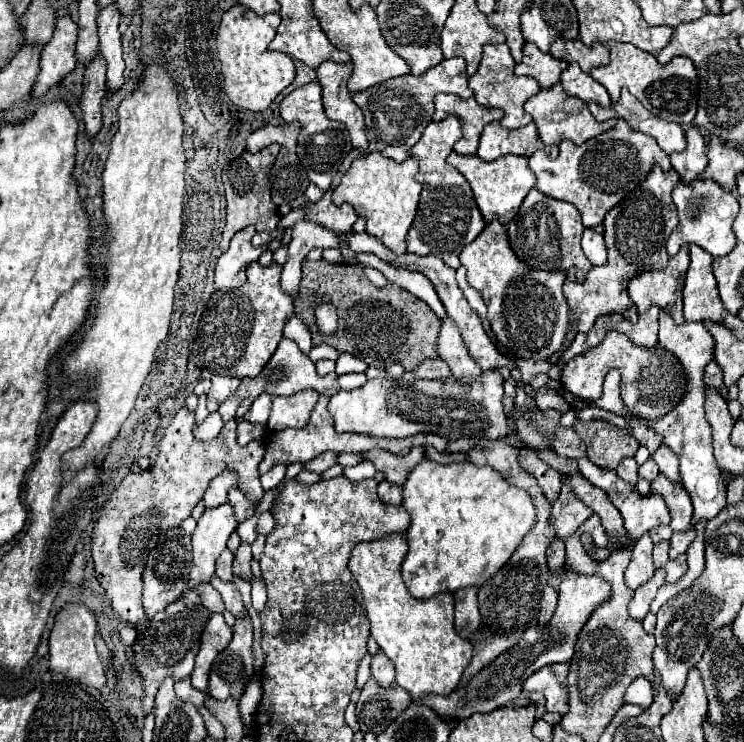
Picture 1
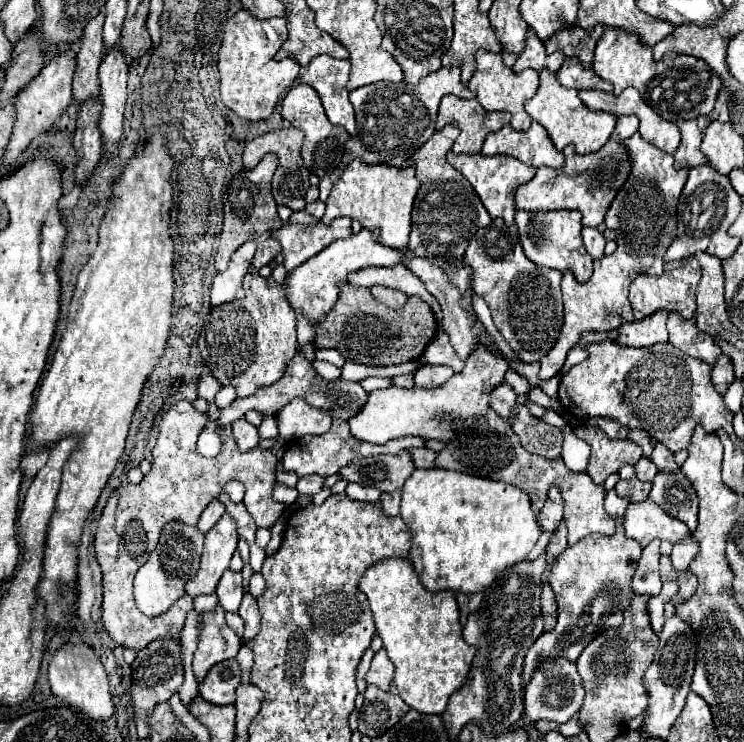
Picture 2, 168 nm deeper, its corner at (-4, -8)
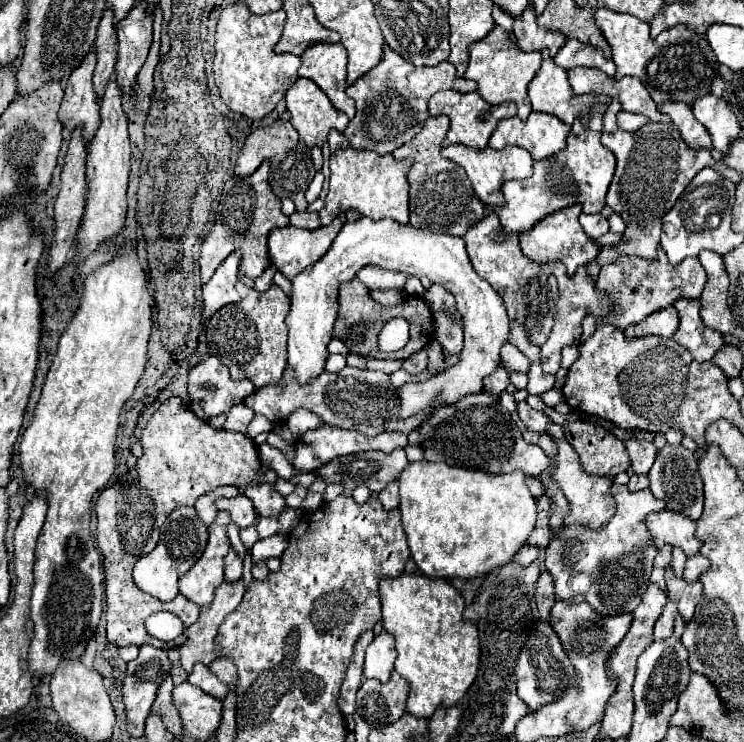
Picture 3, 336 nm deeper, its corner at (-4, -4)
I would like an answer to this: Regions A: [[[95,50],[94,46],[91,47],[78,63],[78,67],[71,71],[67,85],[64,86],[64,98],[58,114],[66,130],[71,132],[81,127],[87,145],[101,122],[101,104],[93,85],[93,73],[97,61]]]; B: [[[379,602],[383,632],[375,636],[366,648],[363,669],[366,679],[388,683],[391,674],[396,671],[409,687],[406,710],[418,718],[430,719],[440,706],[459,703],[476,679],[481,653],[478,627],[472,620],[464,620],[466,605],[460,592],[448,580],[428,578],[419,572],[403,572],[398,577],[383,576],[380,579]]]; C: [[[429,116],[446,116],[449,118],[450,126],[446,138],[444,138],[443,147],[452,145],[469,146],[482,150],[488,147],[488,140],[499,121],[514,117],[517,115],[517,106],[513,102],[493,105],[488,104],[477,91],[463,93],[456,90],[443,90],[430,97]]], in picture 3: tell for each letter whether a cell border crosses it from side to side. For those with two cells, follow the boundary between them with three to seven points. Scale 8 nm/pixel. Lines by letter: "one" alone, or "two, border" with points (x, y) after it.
A: one
B: two, border (383, 631), (388, 632), (394, 641), (396, 650), (395, 670)
C: one

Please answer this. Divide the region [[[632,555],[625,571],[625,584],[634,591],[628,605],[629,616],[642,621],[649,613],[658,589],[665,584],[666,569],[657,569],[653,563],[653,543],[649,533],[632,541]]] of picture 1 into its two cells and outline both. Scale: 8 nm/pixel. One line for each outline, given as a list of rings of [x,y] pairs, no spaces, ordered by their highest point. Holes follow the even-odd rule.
[[[649,533],[643,534],[639,540],[632,541],[632,555],[625,571],[625,584],[630,590],[636,590],[654,576],[653,543]]]
[[[656,569],[654,576],[648,582],[633,590],[634,595],[628,605],[629,616],[634,617],[635,620],[644,620],[658,589],[662,587],[662,584],[665,584],[666,573],[666,569]]]

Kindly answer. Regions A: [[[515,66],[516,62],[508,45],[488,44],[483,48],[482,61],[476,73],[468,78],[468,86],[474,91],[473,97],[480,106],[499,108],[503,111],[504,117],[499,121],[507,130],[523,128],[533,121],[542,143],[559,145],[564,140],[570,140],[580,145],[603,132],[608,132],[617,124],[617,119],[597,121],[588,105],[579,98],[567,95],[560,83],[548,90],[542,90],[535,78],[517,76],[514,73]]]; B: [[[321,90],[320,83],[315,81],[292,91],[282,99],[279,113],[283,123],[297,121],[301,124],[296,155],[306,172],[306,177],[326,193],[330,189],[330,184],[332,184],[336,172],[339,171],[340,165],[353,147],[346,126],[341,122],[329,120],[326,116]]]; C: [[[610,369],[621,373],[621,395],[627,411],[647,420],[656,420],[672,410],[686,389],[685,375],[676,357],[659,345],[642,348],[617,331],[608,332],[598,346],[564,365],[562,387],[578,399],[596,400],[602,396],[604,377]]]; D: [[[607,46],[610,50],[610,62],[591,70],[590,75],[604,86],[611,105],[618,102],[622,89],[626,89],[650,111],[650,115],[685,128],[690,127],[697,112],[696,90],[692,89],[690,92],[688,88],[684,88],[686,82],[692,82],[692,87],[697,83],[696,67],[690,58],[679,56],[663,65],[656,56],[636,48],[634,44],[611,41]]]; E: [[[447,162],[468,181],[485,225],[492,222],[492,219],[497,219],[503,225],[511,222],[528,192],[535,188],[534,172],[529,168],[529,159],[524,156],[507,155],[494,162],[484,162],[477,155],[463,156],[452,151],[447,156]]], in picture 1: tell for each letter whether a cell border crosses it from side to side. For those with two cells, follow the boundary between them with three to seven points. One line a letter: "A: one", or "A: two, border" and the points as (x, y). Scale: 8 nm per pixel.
A: two, border (541, 89), (523, 104), (523, 109), (532, 120)
B: one
C: one
D: one
E: one

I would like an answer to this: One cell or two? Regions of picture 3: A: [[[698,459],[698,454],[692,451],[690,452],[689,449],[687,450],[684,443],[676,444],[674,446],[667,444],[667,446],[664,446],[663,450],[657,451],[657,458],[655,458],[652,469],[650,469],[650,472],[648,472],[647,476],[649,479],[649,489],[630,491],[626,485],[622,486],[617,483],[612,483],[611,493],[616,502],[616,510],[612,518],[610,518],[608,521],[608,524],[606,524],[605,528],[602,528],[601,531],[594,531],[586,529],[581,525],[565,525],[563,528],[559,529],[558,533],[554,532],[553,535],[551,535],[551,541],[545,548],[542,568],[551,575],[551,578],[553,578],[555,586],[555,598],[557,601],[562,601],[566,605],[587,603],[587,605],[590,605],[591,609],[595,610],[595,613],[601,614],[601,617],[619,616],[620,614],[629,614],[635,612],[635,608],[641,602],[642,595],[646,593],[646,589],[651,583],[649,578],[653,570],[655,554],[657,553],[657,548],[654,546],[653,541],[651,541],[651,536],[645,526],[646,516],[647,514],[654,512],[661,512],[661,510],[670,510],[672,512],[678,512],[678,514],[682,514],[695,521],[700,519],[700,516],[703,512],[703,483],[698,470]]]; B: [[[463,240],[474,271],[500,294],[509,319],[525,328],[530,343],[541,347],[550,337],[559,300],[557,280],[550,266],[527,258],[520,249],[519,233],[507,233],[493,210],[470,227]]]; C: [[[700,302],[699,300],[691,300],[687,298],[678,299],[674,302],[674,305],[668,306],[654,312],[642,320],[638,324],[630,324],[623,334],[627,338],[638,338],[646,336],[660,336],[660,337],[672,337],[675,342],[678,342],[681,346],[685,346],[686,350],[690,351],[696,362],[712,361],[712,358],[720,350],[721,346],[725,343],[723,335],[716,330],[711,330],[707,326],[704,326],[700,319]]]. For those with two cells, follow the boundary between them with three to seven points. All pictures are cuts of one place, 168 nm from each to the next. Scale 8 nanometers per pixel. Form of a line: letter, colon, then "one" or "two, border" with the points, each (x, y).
A: two, border (649, 489), (657, 499), (664, 503), (665, 509)
B: one
C: two, border (673, 305), (678, 314), (678, 325), (671, 336)

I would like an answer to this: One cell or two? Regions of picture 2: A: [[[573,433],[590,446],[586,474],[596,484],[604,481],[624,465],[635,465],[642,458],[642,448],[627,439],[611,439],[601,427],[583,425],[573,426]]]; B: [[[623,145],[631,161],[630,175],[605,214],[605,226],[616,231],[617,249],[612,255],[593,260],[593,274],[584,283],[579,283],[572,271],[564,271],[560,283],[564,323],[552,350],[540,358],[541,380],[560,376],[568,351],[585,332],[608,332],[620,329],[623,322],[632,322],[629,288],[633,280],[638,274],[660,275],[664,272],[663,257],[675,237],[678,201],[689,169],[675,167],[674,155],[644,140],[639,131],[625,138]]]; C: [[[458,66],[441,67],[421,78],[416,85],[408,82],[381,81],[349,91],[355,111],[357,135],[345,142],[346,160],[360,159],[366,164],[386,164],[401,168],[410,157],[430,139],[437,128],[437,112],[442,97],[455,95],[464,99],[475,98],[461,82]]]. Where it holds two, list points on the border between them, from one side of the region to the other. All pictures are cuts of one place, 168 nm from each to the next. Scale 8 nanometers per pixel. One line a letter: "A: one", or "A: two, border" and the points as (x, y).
A: one
B: one
C: one

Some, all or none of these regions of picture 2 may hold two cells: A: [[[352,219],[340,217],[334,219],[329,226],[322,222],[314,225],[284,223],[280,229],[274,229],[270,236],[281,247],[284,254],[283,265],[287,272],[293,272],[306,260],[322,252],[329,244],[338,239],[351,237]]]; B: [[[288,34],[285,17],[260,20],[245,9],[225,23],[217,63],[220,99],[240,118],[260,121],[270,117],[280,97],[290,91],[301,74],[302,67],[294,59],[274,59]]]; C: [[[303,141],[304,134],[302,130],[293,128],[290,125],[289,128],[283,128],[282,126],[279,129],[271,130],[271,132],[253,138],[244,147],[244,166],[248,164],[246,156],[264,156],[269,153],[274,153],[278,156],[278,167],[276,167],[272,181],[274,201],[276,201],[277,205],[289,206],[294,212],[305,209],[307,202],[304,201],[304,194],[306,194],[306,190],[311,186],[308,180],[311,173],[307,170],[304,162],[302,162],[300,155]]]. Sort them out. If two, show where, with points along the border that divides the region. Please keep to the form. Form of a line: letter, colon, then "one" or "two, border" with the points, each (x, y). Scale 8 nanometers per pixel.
A: one
B: one
C: one

